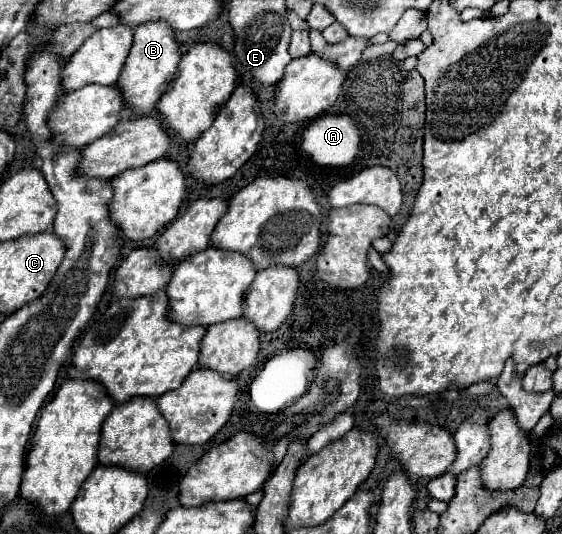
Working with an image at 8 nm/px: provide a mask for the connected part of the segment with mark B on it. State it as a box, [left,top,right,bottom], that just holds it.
[117,23,179,115]

